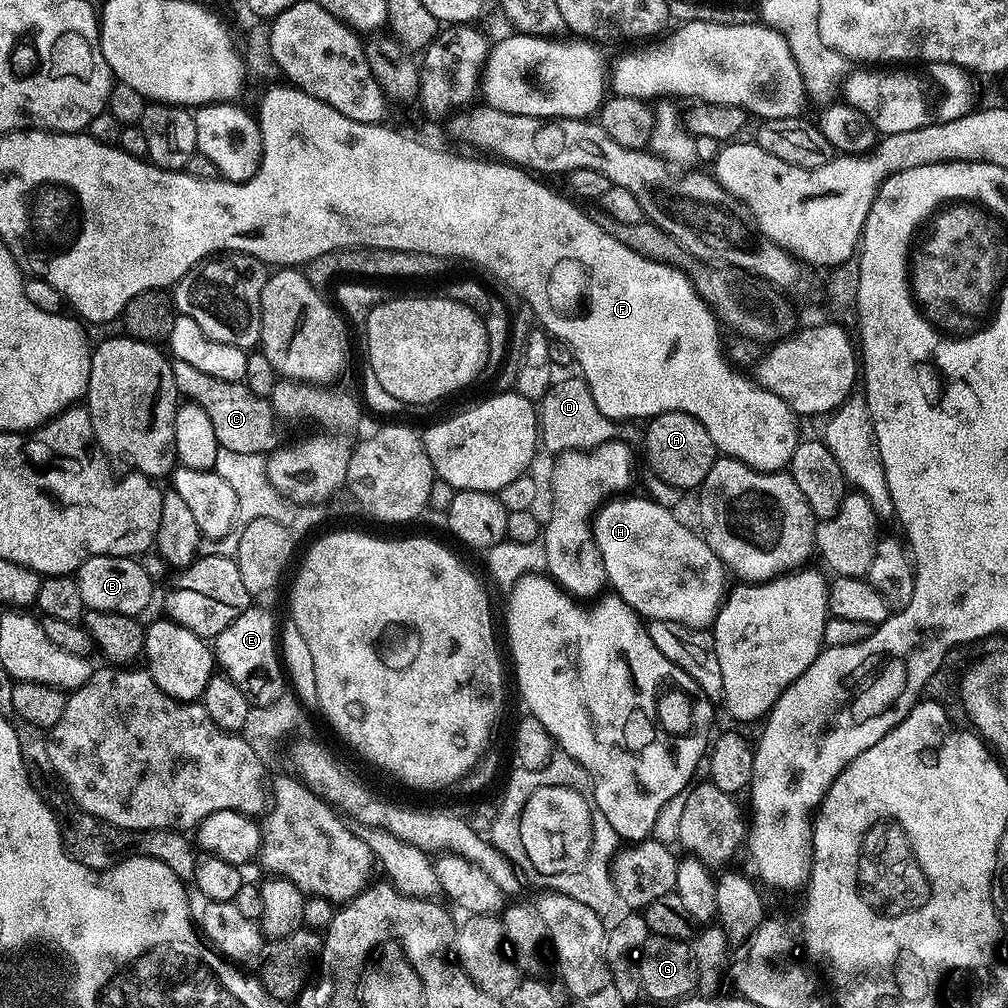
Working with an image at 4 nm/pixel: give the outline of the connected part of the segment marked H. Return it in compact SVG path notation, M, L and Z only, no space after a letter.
M612 498L607 501L597 511L594 517L594 535L596 545L600 551L600 557L604 563L604 569L608 575L608 584L611 591L615 595L620 596L632 608L633 612L641 618L648 620L669 620L670 622L678 622L679 624L688 624L692 628L704 628L711 625L716 619L716 614L720 610L721 603L726 595L726 587L724 588L724 576L726 577L726 569L724 563L714 554L714 550L710 550L710 546L705 542L703 535L691 532L674 513L668 508L663 508L660 504L655 504L652 500L620 500L624 498Z

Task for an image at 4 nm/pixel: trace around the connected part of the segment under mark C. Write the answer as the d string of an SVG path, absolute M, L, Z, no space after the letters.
M173 359L172 369L177 393L191 403L202 406L202 410L210 414L214 438L218 438L221 448L234 450L234 454L268 454L277 447L278 417L265 397L254 394L241 381L202 374L202 370L198 370L198 366L190 366L190 362Z

